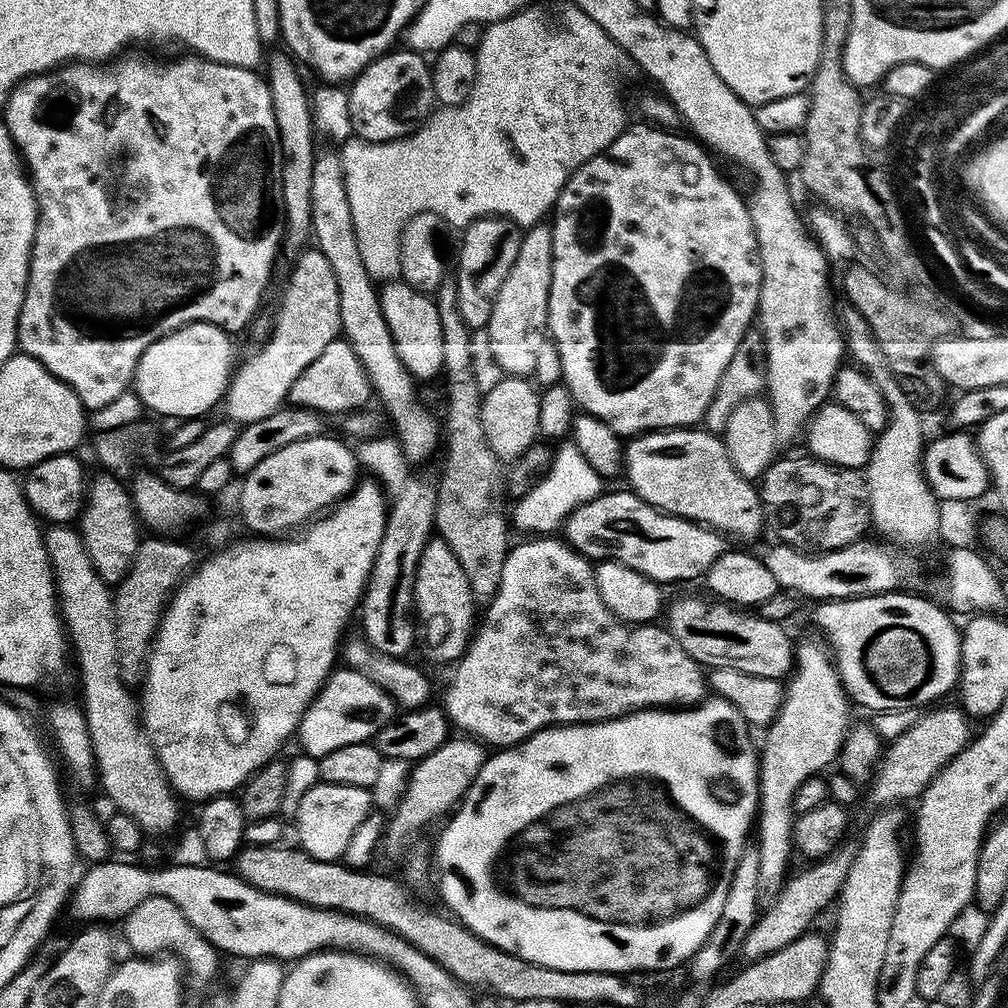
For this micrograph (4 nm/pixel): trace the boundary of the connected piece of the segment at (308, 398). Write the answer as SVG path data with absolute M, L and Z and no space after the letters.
M337 338L294 378L294 386L290 386L288 400L295 407L305 408L311 412L320 412L329 418L339 418L346 412L358 412L365 407L369 399L373 399L372 383L362 366L358 362L358 354L348 345L347 340Z

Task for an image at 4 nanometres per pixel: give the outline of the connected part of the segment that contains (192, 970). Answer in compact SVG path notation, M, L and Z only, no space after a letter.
M155 896L142 902L142 906L138 906L126 917L122 927L124 927L124 936L128 939L129 946L136 951L133 953L144 958L171 954L180 961L187 979L189 981L192 979L196 984L210 983L220 968L219 958L221 957L217 949L213 948L212 943L184 917L182 910L178 910L178 906L174 906L174 902L166 898Z

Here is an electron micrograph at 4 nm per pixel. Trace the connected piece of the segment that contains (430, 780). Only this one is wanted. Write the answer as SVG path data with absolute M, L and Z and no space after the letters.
M449 737L433 754L417 761L410 774L400 802L391 818L387 821L384 835L385 849L400 850L410 838L417 834L434 818L449 813L476 780L488 757L485 745L472 737Z

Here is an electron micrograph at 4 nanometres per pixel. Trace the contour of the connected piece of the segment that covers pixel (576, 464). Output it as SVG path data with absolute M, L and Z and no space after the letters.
M570 442L561 443L555 449L548 473L532 487L530 494L521 496L515 501L516 509L510 512L511 523L528 532L524 534L555 533L552 531L555 528L557 531L575 508L600 496L602 491L600 484L602 477L591 468L586 458L582 458L578 446Z

